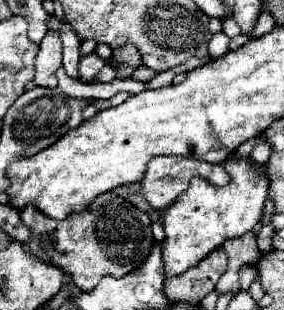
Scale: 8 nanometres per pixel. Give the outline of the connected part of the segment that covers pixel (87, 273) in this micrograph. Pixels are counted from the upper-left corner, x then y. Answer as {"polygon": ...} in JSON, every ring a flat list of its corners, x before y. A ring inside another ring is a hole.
{"polygon":[[116,193,98,195,90,207,86,207,86,211,72,213,64,221,50,219,32,205,22,209,20,217,32,233,28,243,30,255,60,267,72,277,72,283,86,293,90,293,106,275,124,277,126,273,138,269,138,263,142,265,146,261,150,255,150,245,154,243,148,213,140,211]]}

